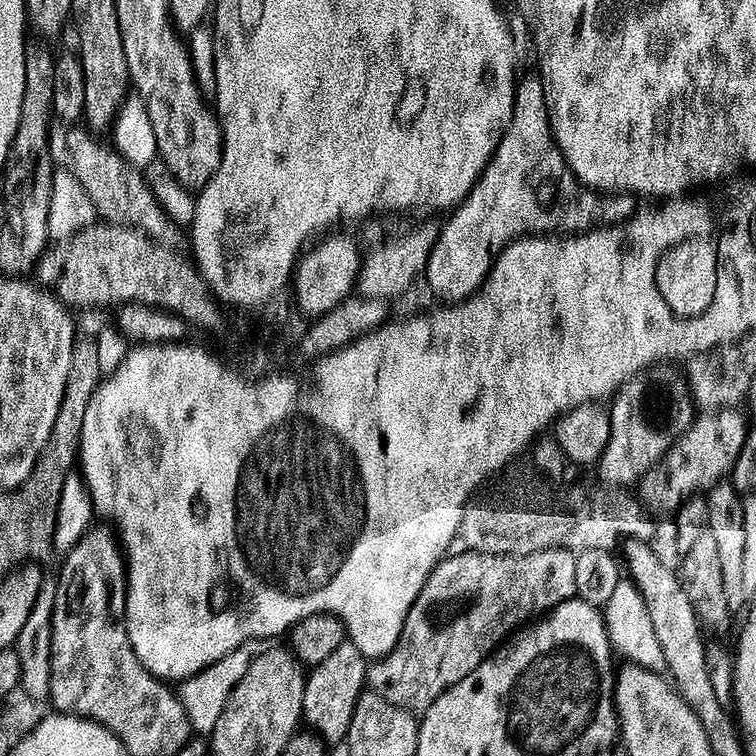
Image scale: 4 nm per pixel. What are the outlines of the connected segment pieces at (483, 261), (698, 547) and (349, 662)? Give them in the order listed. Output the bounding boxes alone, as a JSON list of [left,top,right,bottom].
[[426,79,638,305],[675,498,732,636],[304,642,368,745]]

